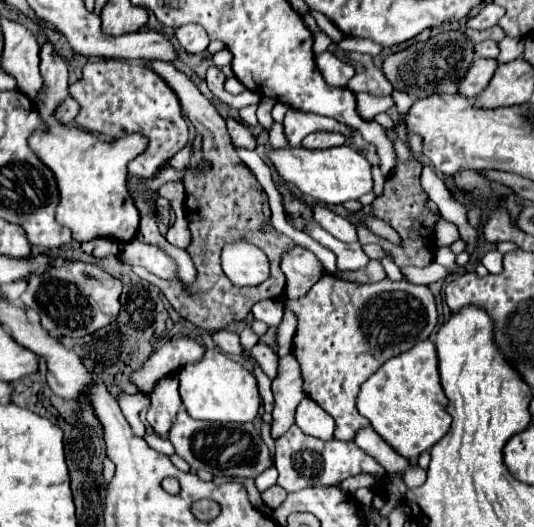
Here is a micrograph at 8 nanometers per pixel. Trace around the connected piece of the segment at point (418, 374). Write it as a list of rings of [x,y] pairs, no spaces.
[[[430,340],[418,342],[412,350],[388,360],[362,384],[356,398],[358,412],[368,418],[372,428],[406,460],[418,458],[448,432],[452,418],[444,410],[446,404],[448,400],[440,386],[436,348]]]

